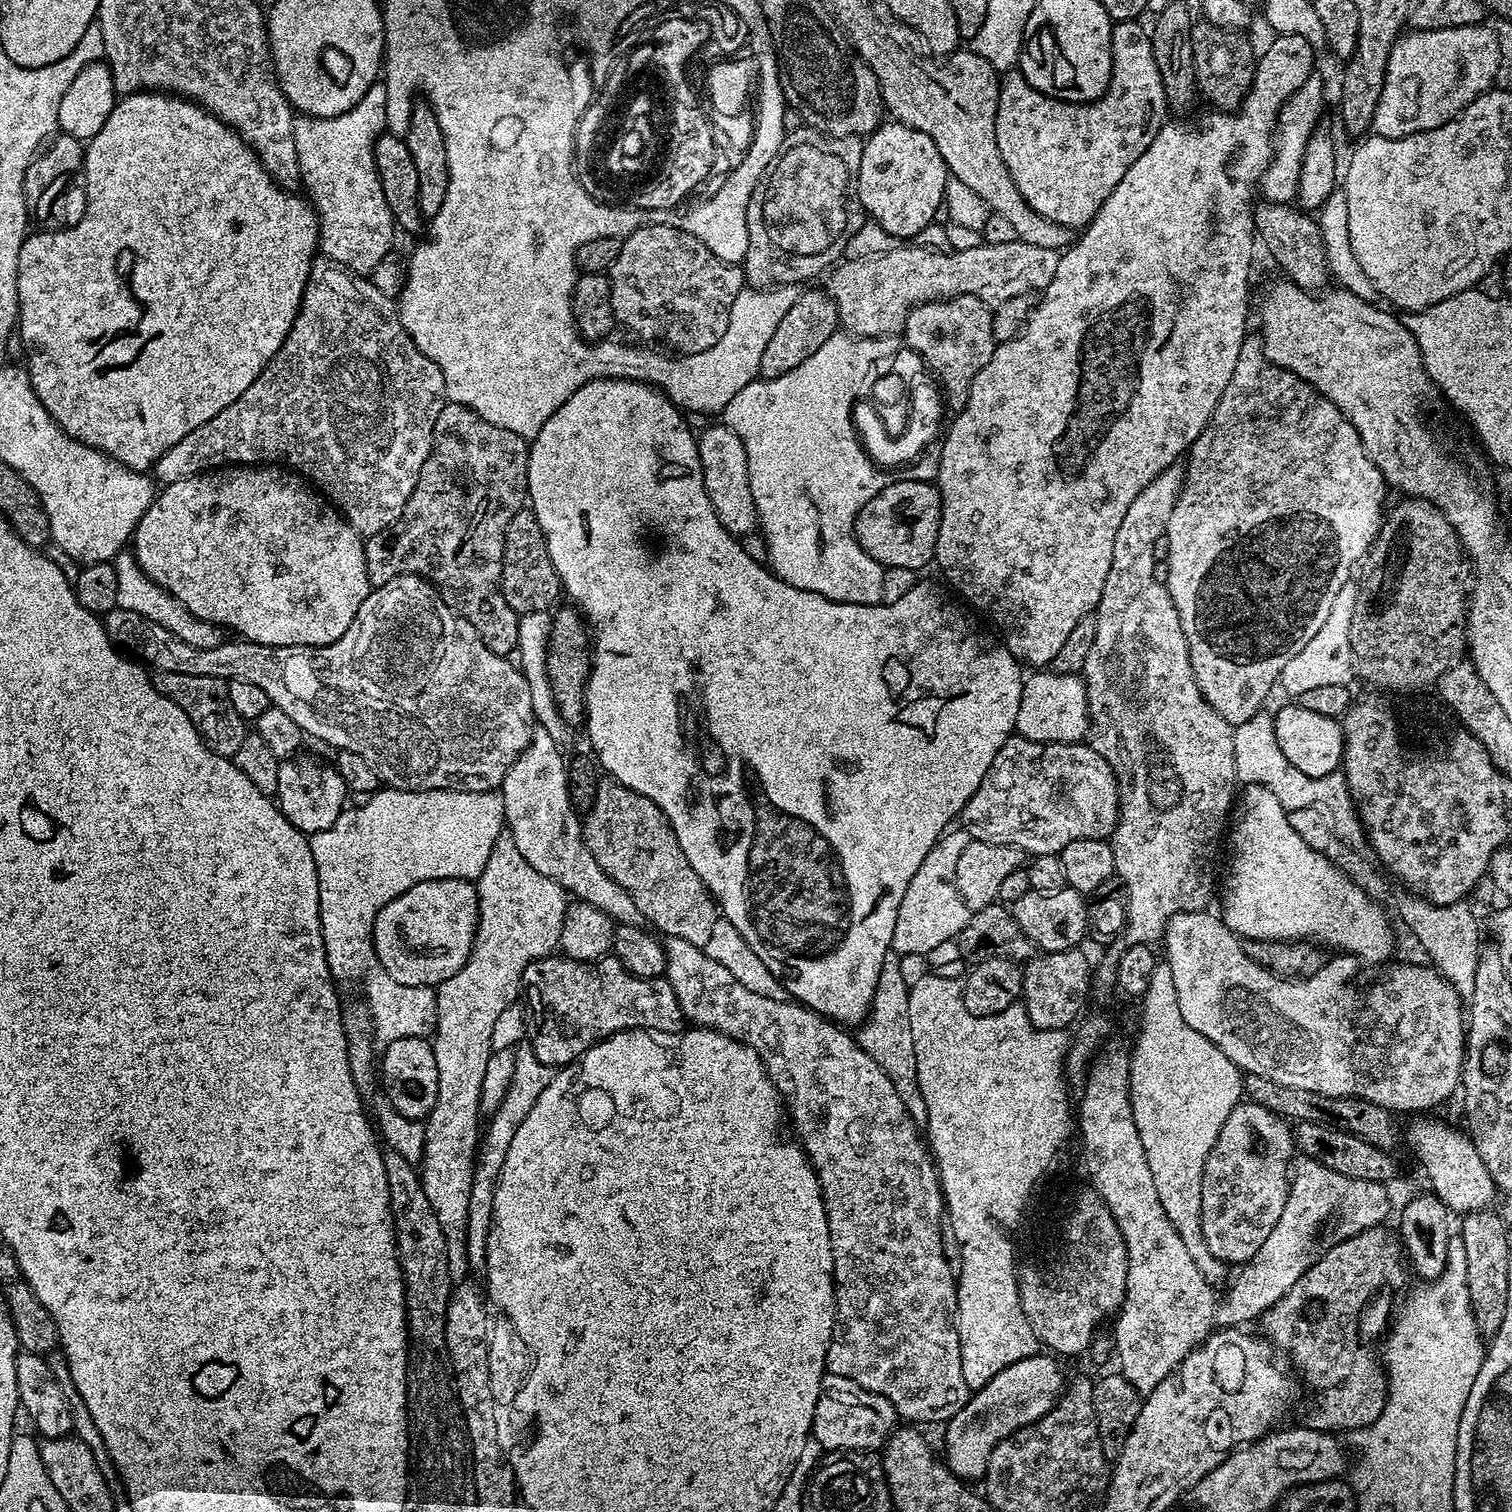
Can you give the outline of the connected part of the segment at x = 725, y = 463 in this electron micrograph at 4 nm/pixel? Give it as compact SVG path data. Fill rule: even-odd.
M717 422L713 428L699 433L696 445L702 466L704 489L710 498L710 506L714 506L714 514L718 514L718 522L732 536L745 538L758 528L754 494L750 494L750 474L746 462L746 446L742 446L742 438L738 438L728 425Z

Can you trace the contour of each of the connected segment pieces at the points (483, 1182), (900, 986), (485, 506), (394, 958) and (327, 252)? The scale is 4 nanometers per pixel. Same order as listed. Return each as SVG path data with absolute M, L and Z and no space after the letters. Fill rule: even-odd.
M524 1042L515 1049L516 1065L514 1066L514 1078L510 1078L510 1086L506 1090L506 1098L498 1106L496 1112L491 1113L489 1122L483 1129L480 1146L476 1153L476 1169L474 1170L474 1182L470 1186L470 1214L466 1214L468 1233L466 1234L466 1250L468 1251L469 1269L483 1269L488 1263L488 1239L490 1238L490 1226L494 1214L494 1194L496 1193L496 1180L502 1174L502 1162L506 1162L506 1150L510 1150L510 1142L514 1138L516 1128L530 1114L538 1094L546 1090L546 1086L552 1080L553 1069L543 1064L534 1054L532 1045Z
M889 951L882 962L882 970L878 978L876 993L872 999L872 1008L866 1019L859 1025L854 1039L861 1048L882 1066L882 1070L894 1082L894 1090L902 1098L902 1106L910 1114L910 1118L917 1126L928 1123L926 1102L922 1102L922 1090L918 1086L918 1070L916 1069L916 1055L914 1054L914 1034L910 1034L910 1002L908 1001L909 977L904 977L902 957L899 952Z
M445 403L444 409L438 414L438 422L434 426L432 449L418 474L418 482L414 486L414 490L410 494L402 514L398 514L398 518L390 526L386 526L386 530L382 530L378 534L374 534L364 540L366 574L368 575L369 585L379 586L399 576L424 577L436 587L436 591L439 592L441 598L450 607L457 609L459 615L465 616L470 622L470 626L474 626L474 630L478 630L478 638L482 638L482 642L486 642L488 649L496 656L511 657L518 646L518 622L521 617L512 609L510 602L506 602L506 598L500 593L500 579L502 578L502 554L504 553L506 526L510 526L510 518L514 518L514 514L518 514L518 510L525 507L528 498L529 447L529 441L523 440L521 436L514 434L510 430L502 430L502 426L494 426L490 422L486 422L474 410L470 410L461 404Z
M442 878L418 882L394 902L378 910L372 944L380 965L402 986L436 988L458 974L467 962L476 937L478 894L470 880Z
M383 82L372 84L370 90L362 94L360 101L346 110L346 114L338 114L335 118L300 114L293 119L294 150L298 150L300 183L320 220L319 251L333 264L351 265L352 248L366 247L368 236L384 236L388 227L393 227L390 206L386 206L386 194L382 194L382 182L378 182L378 170L374 166L374 142L385 135L387 127L386 86Z

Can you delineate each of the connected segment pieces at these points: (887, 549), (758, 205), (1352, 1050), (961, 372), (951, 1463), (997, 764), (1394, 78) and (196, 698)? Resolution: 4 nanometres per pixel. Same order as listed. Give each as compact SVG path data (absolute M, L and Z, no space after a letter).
M893 479L881 492L874 494L856 516L856 541L885 568L906 566L923 570L933 563L938 542L938 526L942 518L940 490L927 480Z
M807 126L785 135L783 152L760 179L748 207L750 246L746 246L742 267L744 279L753 289L803 285L803 280L812 280L819 272L827 273L847 253L850 233L857 232L866 219L858 198L858 170L863 149L861 137L827 136Z
M1205 910L1203 912L1179 912L1174 914L1170 918L1168 923L1168 929L1164 932L1162 937L1162 944L1168 947L1168 956L1166 956L1166 963L1170 966L1170 974L1174 976L1174 994L1178 998L1178 1010L1182 1010L1182 1018L1186 1018L1186 1026L1190 1026L1194 1030L1198 1030L1200 1036L1204 1036L1208 1039L1208 1043L1218 1046L1218 1050L1222 1050L1222 1054L1226 1054L1226 1058L1230 1058L1230 1062L1234 1062L1236 1067L1240 1069L1241 1073L1250 1076L1261 1076L1262 1078L1270 1078L1270 1082L1278 1082L1282 1086L1294 1086L1295 1089L1305 1089L1312 1092L1317 1092L1319 1095L1327 1097L1363 1097L1365 1100L1369 1100L1371 1103L1377 1104L1380 1107L1391 1110L1393 1113L1398 1112L1412 1112L1408 1114L1420 1114L1423 1108L1436 1108L1443 1100L1448 1100L1452 1096L1452 1091L1457 1091L1460 1083L1460 1073L1464 1069L1464 1057L1466 1053L1466 1012L1462 1007L1462 997L1456 992L1455 986L1451 984L1436 968L1424 964L1396 964L1388 972L1388 977L1385 980L1380 980L1377 984L1372 984L1365 990L1364 996L1360 992L1355 992L1352 989L1352 979L1356 976L1356 964L1358 965L1357 957L1351 954L1336 954L1332 961L1324 962L1321 968L1308 975L1301 975L1299 978L1289 978L1287 976L1277 976L1275 973L1266 969L1259 962L1252 960L1243 952L1241 948L1241 937L1237 936L1235 932L1231 932L1229 928L1224 924L1224 921L1220 919L1219 915L1213 914L1211 911Z
M951 296L948 300L931 300L929 304L919 304L906 318L902 339L909 349L921 356L927 371L942 385L943 399L953 413L962 411L966 406L968 391L978 370L990 362L997 346L992 329L992 308L973 296Z
M1037 1354L1006 1366L1006 1370L994 1374L994 1378L990 1378L984 1388L975 1389L969 1395L966 1406L958 1410L958 1414L948 1417L942 1456L955 1476L965 1482L979 1481L984 1475L994 1446L998 1446L998 1442L1002 1442L1019 1428L1033 1424L1042 1414L1039 1394L1023 1392L1020 1388L1044 1388L1044 1396L1050 1404L1060 1399L1066 1387L1066 1379L1060 1373L1061 1361L1055 1355L1044 1355L1048 1356Z
M1013 734L1004 743L1002 750L998 750L990 770L986 770L986 778L982 778L982 782L978 786L978 790L974 790L970 802L966 802L962 813L962 827L973 840L981 840L991 844L1008 844L1011 848L1019 848L1021 853L1041 856L1042 854L1058 854L1070 842L1078 842L1079 840L1108 840L1111 837L1112 831L1116 829L1119 817L1120 789L1116 783L1116 776L1110 770L1106 758L1102 758L1102 754L1098 754L1091 744L1087 742L1078 744L1043 744L1042 742L1027 740L1022 735Z
M1469 26L1467 28L1435 28L1429 32L1419 30L1409 31L1409 36L1401 35L1396 43L1392 45L1392 53L1388 59L1388 69L1386 70L1386 78L1382 86L1382 94L1378 98L1378 106L1374 110L1374 118L1372 119L1371 131L1378 136L1386 138L1402 138L1409 136L1415 132L1425 132L1431 128L1442 126L1446 121L1452 119L1466 107L1476 96L1481 96L1483 92L1489 91L1493 87L1492 84L1496 80L1496 75L1500 72L1500 40L1485 26Z
M156 672L154 686L163 696L170 698L170 702L174 702L174 706L178 706L178 710L182 710L182 714L186 714L186 718L190 718L190 722L204 740L205 746L214 750L214 754L229 758L238 754L238 746L242 746L246 735L246 721L230 703L227 680L206 678L198 674Z

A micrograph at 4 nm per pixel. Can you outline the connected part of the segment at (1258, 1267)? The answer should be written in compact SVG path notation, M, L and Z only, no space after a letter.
M1300 1158L1295 1161L1294 1171L1290 1176L1286 1206L1282 1206L1282 1218L1270 1230L1266 1242L1258 1250L1255 1264L1251 1268L1239 1269L1237 1278L1228 1297L1221 1299L1216 1306L1215 1323L1221 1329L1236 1328L1248 1324L1253 1312L1260 1312L1269 1301L1277 1300L1284 1284L1296 1277L1302 1265L1301 1251L1304 1242L1309 1239L1312 1224L1319 1219L1330 1221L1332 1212L1339 1208L1356 1208L1357 1229L1375 1228L1383 1225L1392 1204L1388 1201L1388 1192L1379 1180L1351 1180L1348 1176L1338 1174L1338 1170L1330 1170L1316 1160Z

